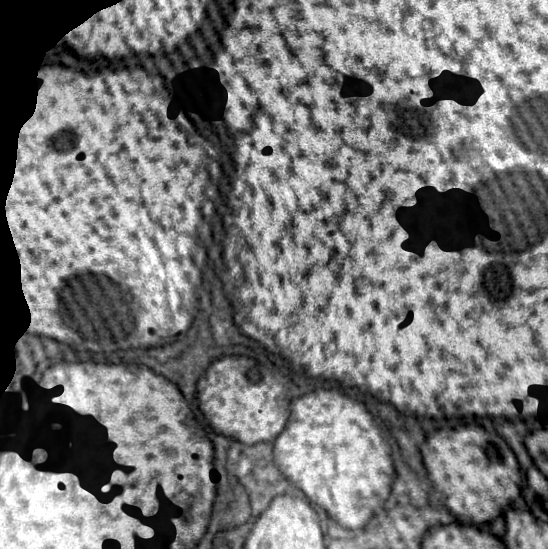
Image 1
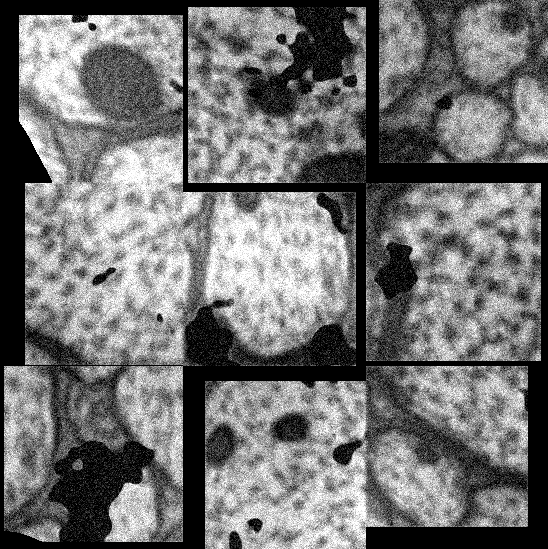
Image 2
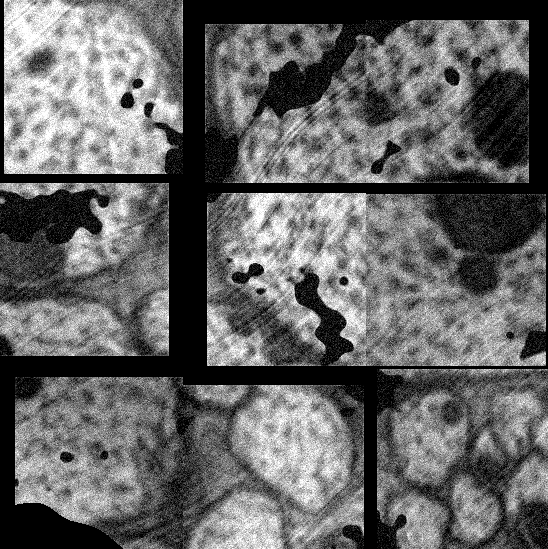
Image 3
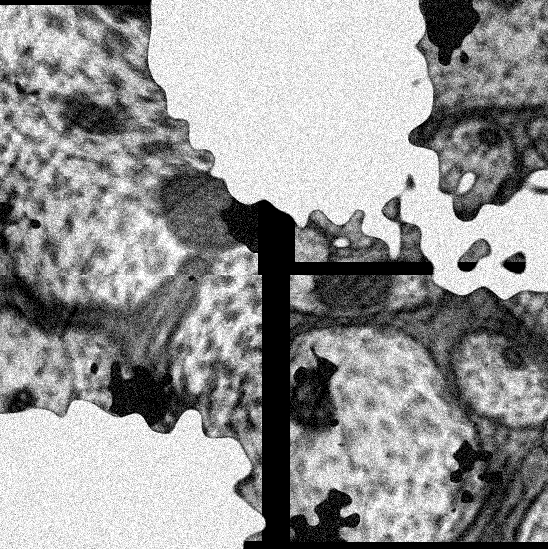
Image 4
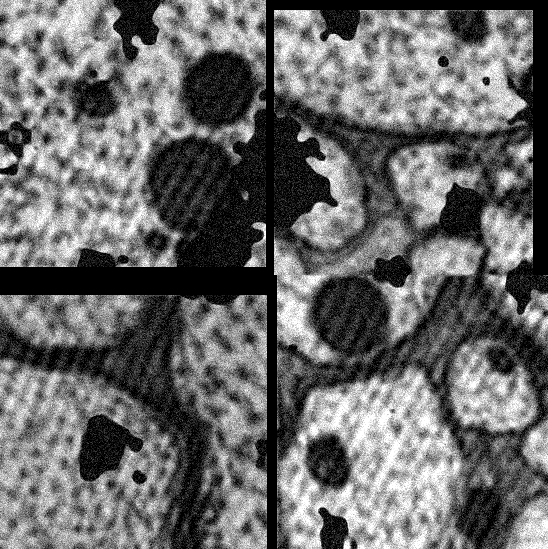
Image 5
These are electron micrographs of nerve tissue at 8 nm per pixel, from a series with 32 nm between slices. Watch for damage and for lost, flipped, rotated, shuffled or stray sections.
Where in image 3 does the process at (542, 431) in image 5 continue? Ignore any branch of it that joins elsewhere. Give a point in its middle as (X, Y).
(298, 437)

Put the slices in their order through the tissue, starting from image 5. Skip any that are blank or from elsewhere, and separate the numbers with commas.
5, 3, 4, 1, 2

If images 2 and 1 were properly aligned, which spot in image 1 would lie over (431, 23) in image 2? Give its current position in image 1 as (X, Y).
(394, 444)

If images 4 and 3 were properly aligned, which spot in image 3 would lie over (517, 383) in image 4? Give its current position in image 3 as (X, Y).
(239, 347)

